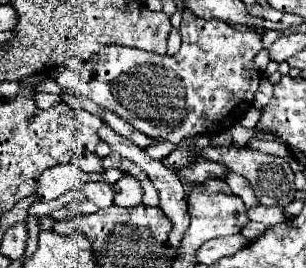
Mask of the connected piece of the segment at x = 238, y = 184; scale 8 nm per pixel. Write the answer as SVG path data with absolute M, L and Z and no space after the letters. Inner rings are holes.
M229 171L227 185L231 187L233 195L237 195L237 197L241 197L241 199L243 199L243 203L245 203L245 207L247 207L247 209L261 205L261 203L257 201L257 197L255 197L253 187L249 185L249 181L245 181L245 177L241 177L241 175L237 175L237 173L231 173L231 171Z

